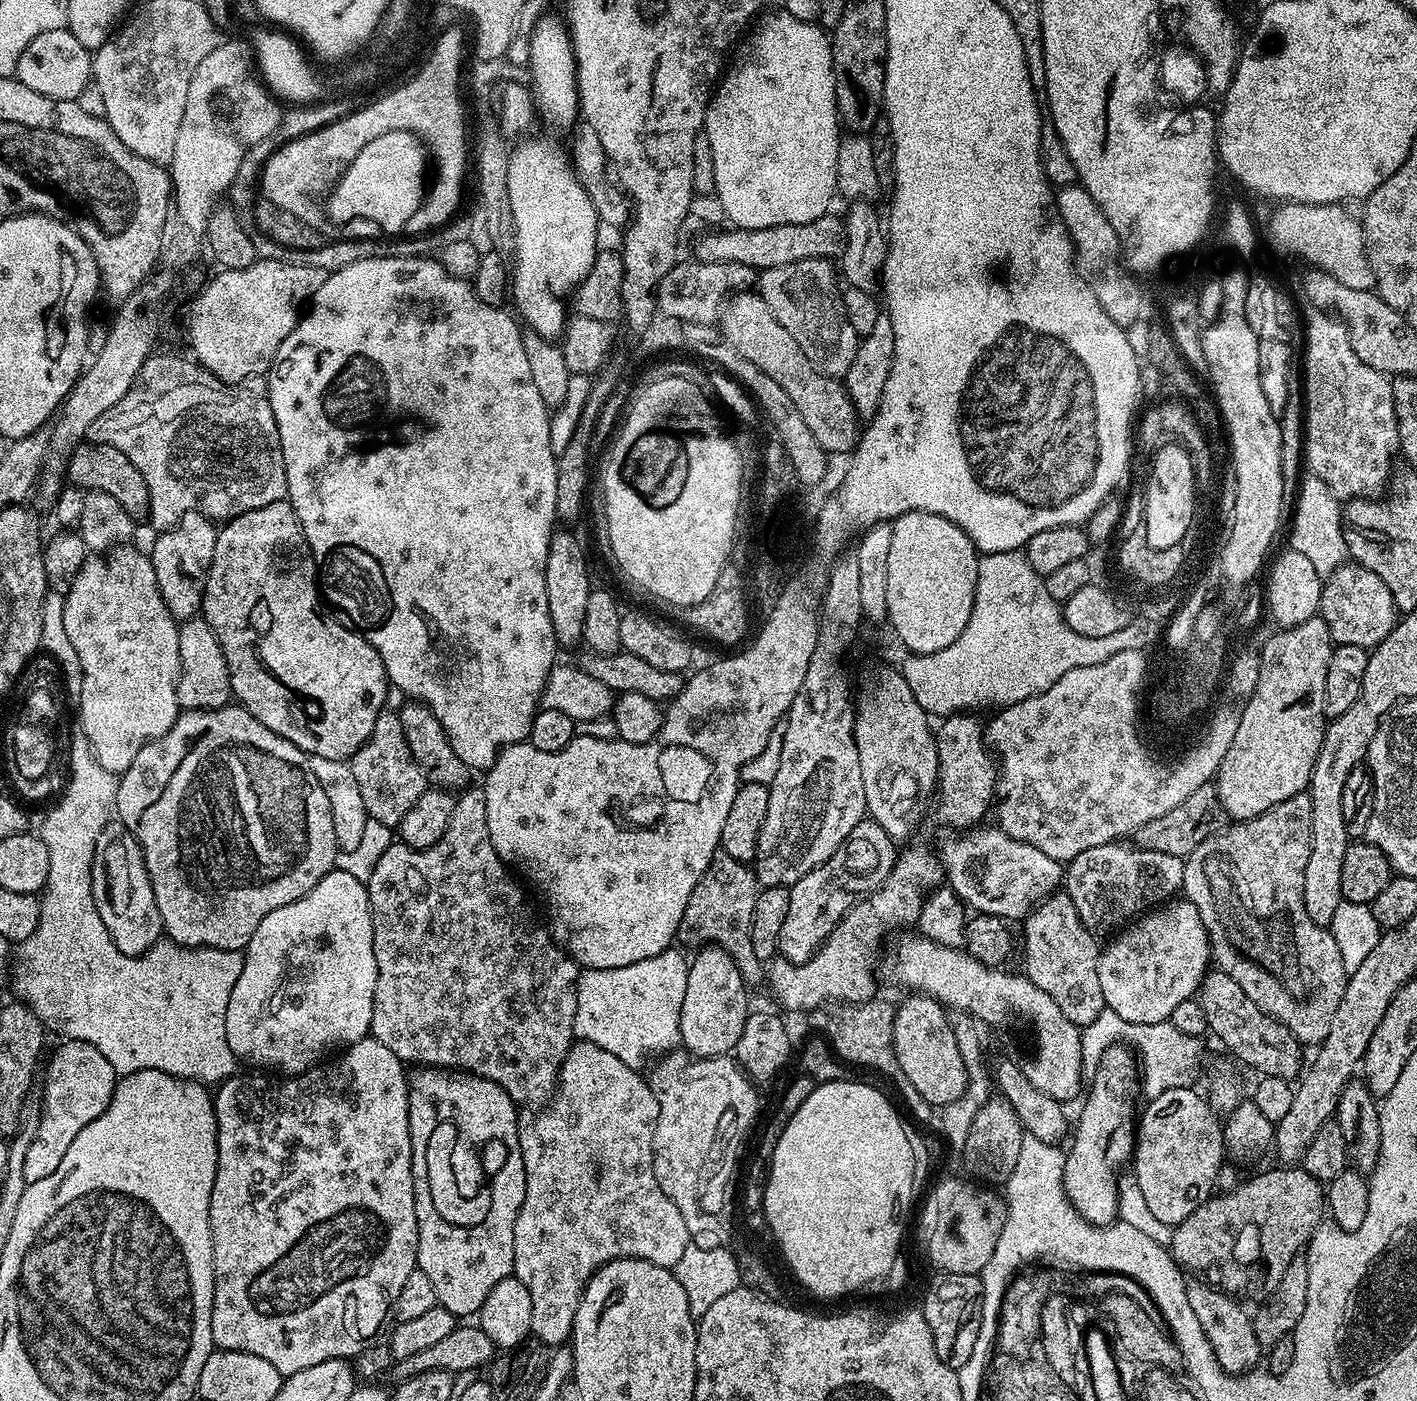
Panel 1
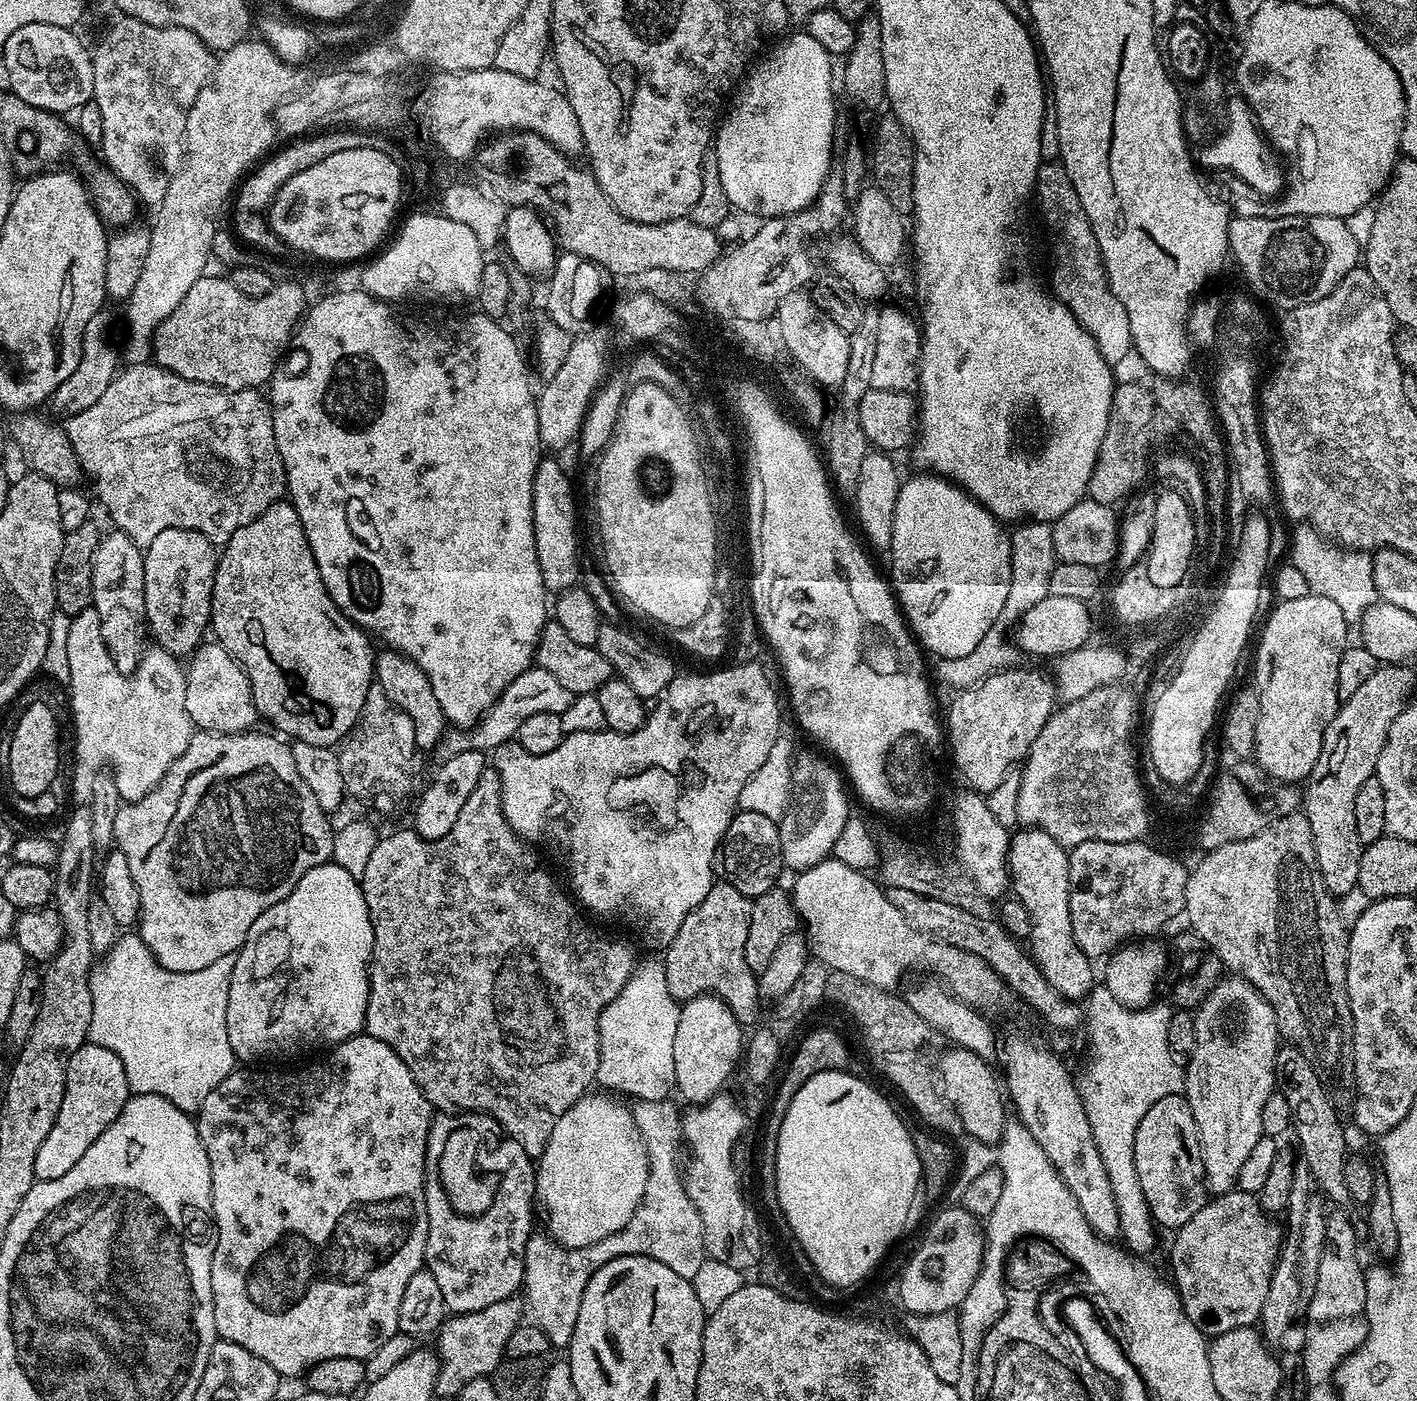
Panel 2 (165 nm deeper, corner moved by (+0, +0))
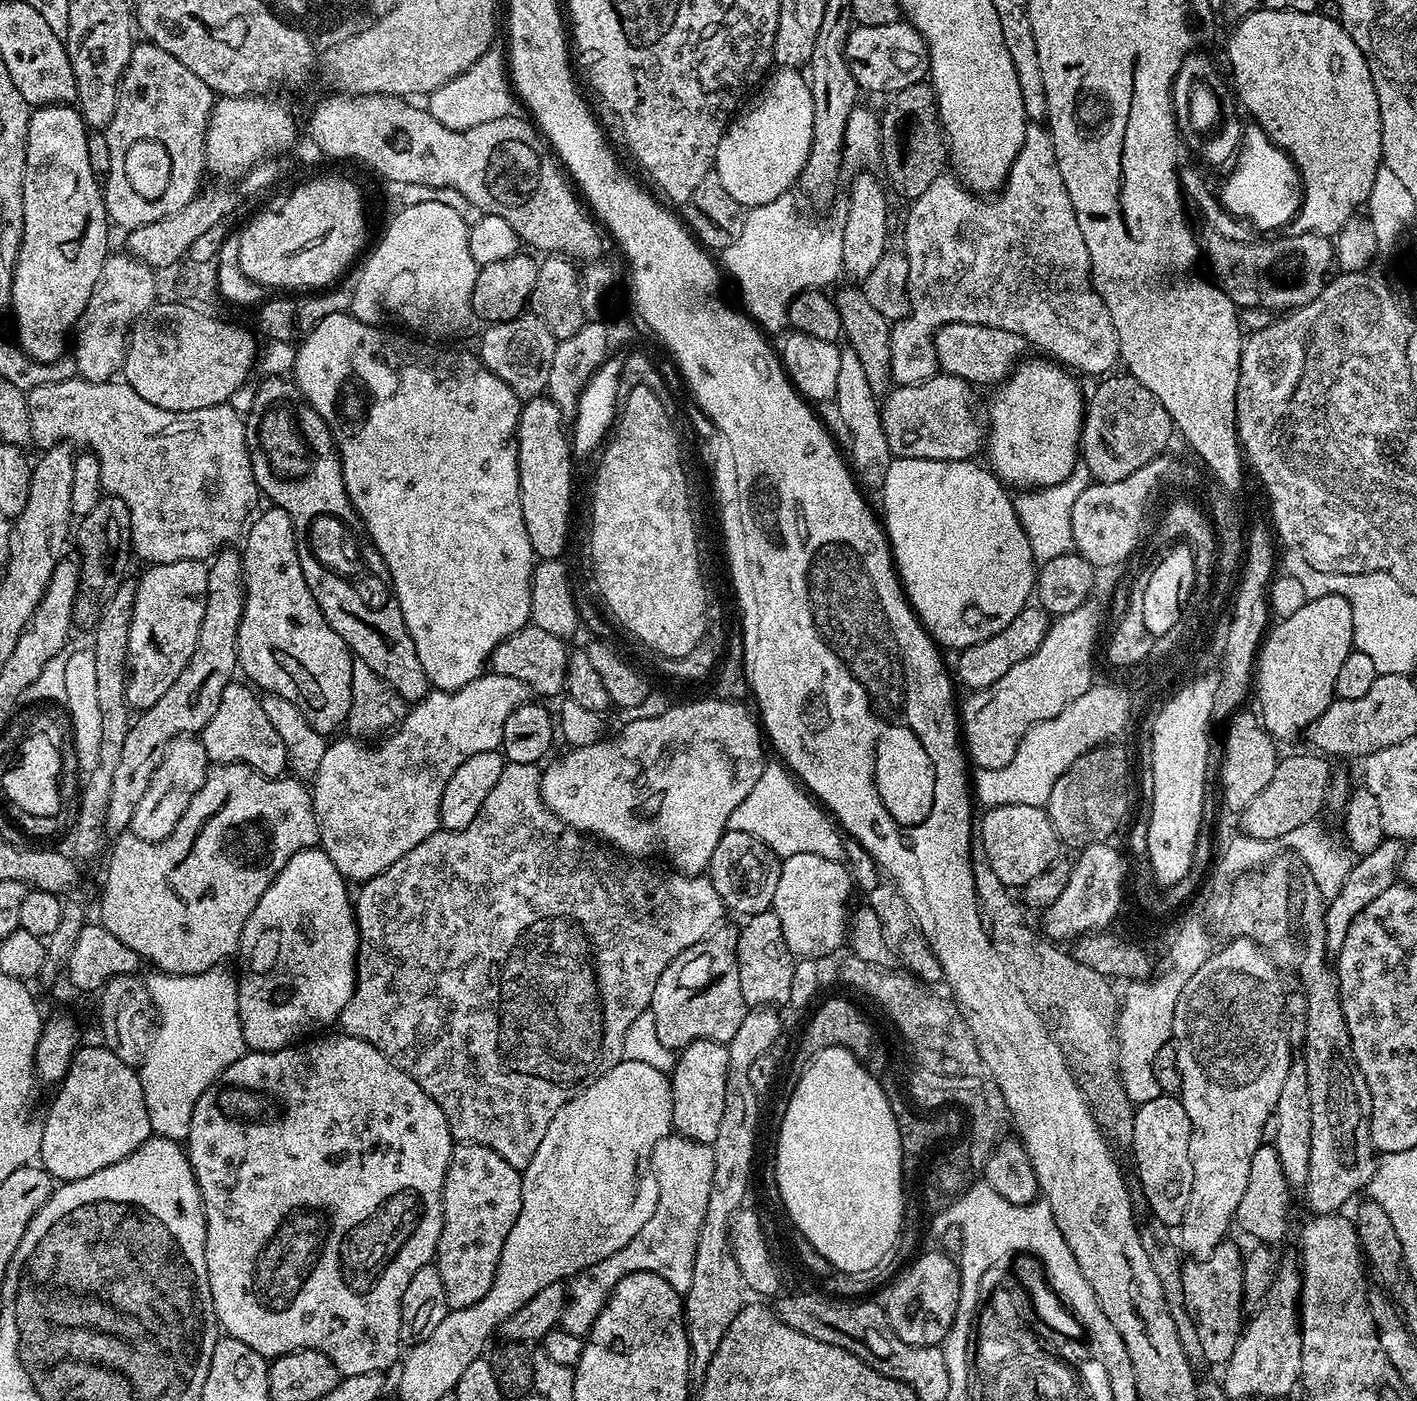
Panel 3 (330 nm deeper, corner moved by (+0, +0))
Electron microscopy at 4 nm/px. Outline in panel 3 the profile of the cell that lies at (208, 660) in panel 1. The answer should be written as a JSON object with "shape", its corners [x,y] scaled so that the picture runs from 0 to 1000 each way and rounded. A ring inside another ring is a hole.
{"shape":[[[164,487],[159,490],[159,493],[157,493],[157,501],[154,501],[151,512],[145,515],[140,527],[144,530],[150,546],[173,545],[186,554],[201,553],[203,548],[202,532],[199,527],[196,527],[196,521],[193,521],[193,517],[188,514],[183,503],[183,497],[174,488],[172,488]]]}

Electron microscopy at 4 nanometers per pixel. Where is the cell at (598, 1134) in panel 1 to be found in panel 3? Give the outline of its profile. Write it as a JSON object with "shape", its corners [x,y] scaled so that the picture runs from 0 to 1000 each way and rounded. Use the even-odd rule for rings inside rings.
{"shape":[[[472,809],[462,818],[460,834],[464,844],[464,861],[462,861],[459,872],[456,872],[456,875],[453,875],[453,878],[450,878],[439,892],[430,895],[430,898],[425,898],[425,901],[419,901],[419,904],[400,914],[401,931],[398,933],[394,947],[402,952],[414,954],[433,918],[436,918],[442,909],[464,909],[473,915],[477,922],[482,924],[487,921],[493,881],[498,869],[498,858],[504,844],[504,821],[502,817],[493,817],[481,810]]]}

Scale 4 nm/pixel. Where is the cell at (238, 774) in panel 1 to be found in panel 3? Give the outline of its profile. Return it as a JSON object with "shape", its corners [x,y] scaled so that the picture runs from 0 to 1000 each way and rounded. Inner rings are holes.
{"shape":[[[153,545],[147,547],[147,555],[143,558],[140,567],[137,567],[137,570],[134,570],[134,575],[131,575],[131,581],[128,581],[126,590],[116,600],[101,600],[92,592],[88,592],[78,600],[79,609],[76,611],[76,623],[73,625],[73,637],[71,640],[70,659],[78,664],[78,667],[80,667],[83,672],[89,672],[92,678],[99,682],[100,686],[104,687],[105,685],[108,692],[118,694],[119,697],[138,697],[140,694],[157,689],[160,682],[166,683],[169,680],[171,664],[176,652],[179,652],[182,641],[188,638],[191,630],[196,627],[199,618],[202,618],[202,615],[205,615],[207,610],[224,605],[225,601],[226,593],[220,577],[220,566],[211,556],[204,555],[203,553],[186,554],[173,545]]]}

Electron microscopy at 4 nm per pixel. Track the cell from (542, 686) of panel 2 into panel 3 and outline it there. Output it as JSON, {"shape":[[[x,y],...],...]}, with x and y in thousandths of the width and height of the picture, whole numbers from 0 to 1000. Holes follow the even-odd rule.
{"shape":[[[344,478],[322,494],[303,493],[299,500],[289,505],[287,511],[282,515],[279,522],[272,525],[265,530],[269,531],[263,534],[259,534],[257,532],[259,530],[251,527],[235,527],[230,538],[227,538],[224,552],[219,557],[219,565],[226,593],[225,605],[229,606],[233,615],[239,618],[243,629],[256,630],[270,624],[270,621],[272,621],[272,618],[278,618],[284,610],[289,610],[295,601],[301,601],[301,598],[311,593],[312,564],[315,564],[318,552],[320,552],[329,541],[335,541],[335,538],[351,536],[354,530],[354,518],[357,518],[357,512],[360,512],[366,504],[373,502],[373,500],[374,493],[366,487],[366,484],[357,484],[357,481]]]}

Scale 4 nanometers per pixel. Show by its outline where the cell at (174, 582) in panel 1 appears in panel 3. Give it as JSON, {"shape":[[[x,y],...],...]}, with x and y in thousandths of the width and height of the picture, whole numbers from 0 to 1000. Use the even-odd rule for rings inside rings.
{"shape":[[[126,400],[102,406],[102,412],[95,416],[96,426],[90,453],[89,498],[93,507],[109,504],[123,490],[123,484],[131,478],[134,467],[140,461],[140,450],[143,447],[143,438],[145,438],[146,402]]]}

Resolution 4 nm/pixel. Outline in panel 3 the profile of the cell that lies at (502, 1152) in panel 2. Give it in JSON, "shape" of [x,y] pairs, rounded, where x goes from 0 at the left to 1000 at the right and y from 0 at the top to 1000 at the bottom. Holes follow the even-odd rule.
{"shape":[[[333,817],[333,885],[323,887],[322,882],[311,882],[306,897],[309,909],[312,909],[312,918],[315,918],[317,934],[335,932],[335,929],[343,926],[343,921],[346,921],[354,898],[357,881],[366,872],[368,864],[368,837],[354,824]]]}

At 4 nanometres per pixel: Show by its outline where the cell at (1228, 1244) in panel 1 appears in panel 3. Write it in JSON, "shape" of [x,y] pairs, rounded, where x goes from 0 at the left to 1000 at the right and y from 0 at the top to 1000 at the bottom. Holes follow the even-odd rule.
{"shape":[[[869,887],[860,888],[853,899],[839,899],[833,906],[836,931],[843,944],[843,949],[845,949],[845,961],[848,961],[852,973],[866,974],[868,966],[871,966],[871,961],[875,957],[875,951],[879,945],[877,906],[876,892],[872,892]]]}

